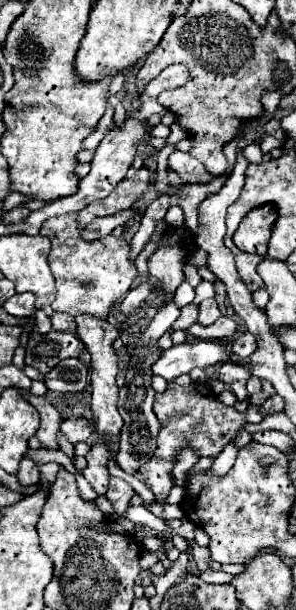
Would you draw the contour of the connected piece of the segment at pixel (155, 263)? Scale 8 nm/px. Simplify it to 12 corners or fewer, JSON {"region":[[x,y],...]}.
{"region":[[163,246],[149,258],[149,274],[171,302],[185,280],[185,254]]}

